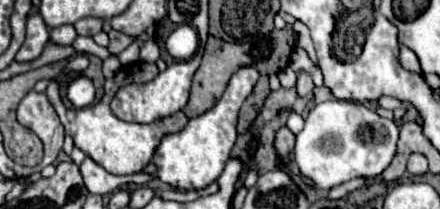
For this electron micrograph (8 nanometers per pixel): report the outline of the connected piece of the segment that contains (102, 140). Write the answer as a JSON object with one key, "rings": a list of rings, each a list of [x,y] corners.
{"rings":[[[133,63],[133,65],[121,67],[117,71],[117,75],[107,79],[103,99],[97,105],[85,107],[85,109],[69,109],[69,107],[65,107],[63,101],[61,101],[61,95],[57,91],[57,83],[49,83],[47,89],[45,89],[45,95],[47,95],[49,103],[55,107],[57,115],[59,115],[63,127],[65,127],[65,133],[73,137],[75,147],[79,147],[85,155],[89,155],[95,163],[99,163],[109,173],[113,173],[113,175],[131,175],[131,173],[139,173],[151,161],[151,157],[155,153],[155,147],[159,145],[159,139],[163,135],[181,131],[185,127],[185,123],[187,123],[187,117],[183,115],[183,111],[177,111],[171,117],[163,117],[163,119],[157,119],[157,121],[145,123],[145,125],[143,123],[121,121],[111,113],[109,103],[111,103],[111,99],[113,99],[113,95],[117,93],[119,87],[129,85],[133,81],[135,83],[147,83],[157,73],[159,73],[159,69],[155,67],[155,63]]]}

